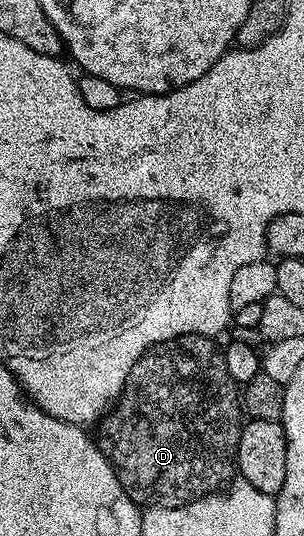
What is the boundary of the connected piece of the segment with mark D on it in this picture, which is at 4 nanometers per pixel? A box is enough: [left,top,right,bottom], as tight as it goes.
[96,335,244,508]

